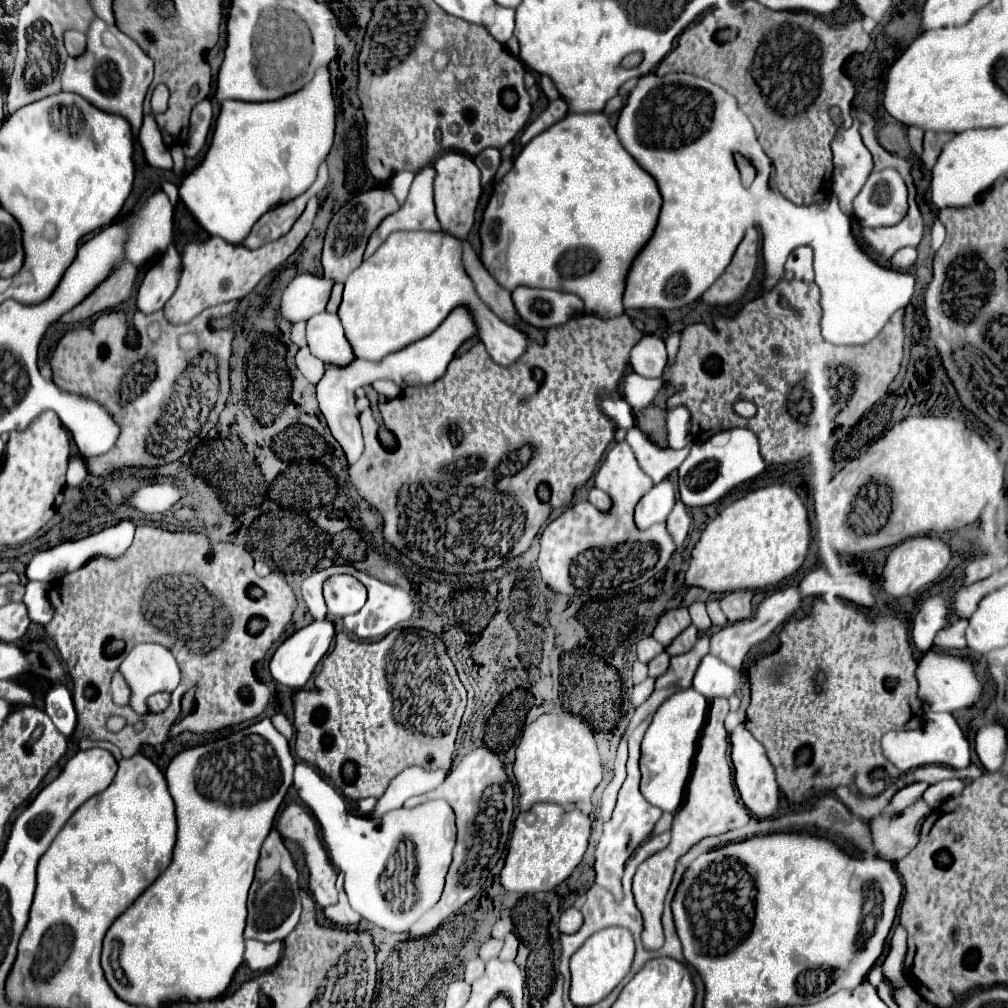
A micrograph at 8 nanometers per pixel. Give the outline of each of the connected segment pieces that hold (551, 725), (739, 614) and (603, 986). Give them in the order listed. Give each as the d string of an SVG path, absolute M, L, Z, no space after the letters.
M547 713L533 721L521 735L515 751L513 773L519 787L519 809L527 811L535 803L557 803L589 813L589 801L601 783L601 761L593 729L577 715Z
M735 591L735 593L729 593L721 599L721 609L727 615L729 623L743 621L753 615L751 597L753 597L753 591Z
M607 927L591 935L583 943L583 947L579 947L579 951L571 957L571 991L569 991L571 1003L575 1007L587 1007L603 1001L629 973L633 953L635 953L633 937L623 927Z

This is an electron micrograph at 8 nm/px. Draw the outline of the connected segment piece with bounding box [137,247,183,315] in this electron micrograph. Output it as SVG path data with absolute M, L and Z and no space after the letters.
M169 247L169 251L147 271L139 285L137 307L141 313L149 315L163 309L163 305L177 289L181 269L183 265L179 251L175 247Z

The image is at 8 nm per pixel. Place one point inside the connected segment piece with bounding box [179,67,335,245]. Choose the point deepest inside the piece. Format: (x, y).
(261, 154)

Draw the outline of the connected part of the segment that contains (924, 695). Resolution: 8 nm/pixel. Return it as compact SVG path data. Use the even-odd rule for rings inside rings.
M927 651L917 665L917 681L919 681L919 701L925 711L957 711L971 707L981 695L981 683L973 671L973 665L961 657L953 657L941 651ZM953 679L953 685L951 685Z

